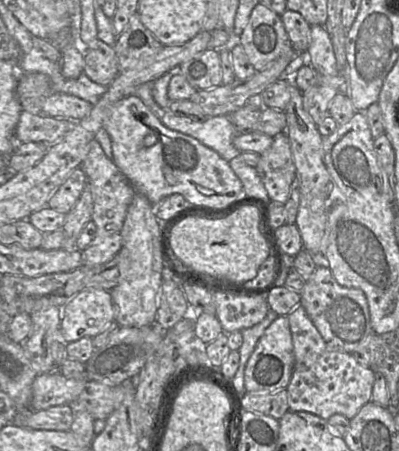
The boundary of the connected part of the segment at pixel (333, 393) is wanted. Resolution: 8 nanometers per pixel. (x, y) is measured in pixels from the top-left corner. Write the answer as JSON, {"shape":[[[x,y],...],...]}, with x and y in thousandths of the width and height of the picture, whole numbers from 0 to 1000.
{"shape":[[[749,676],[719,698],[734,761],[737,812],[717,867],[729,914],[769,914],[820,931],[837,918],[882,929],[932,887],[942,825],[902,809],[880,783],[825,769]]]}

